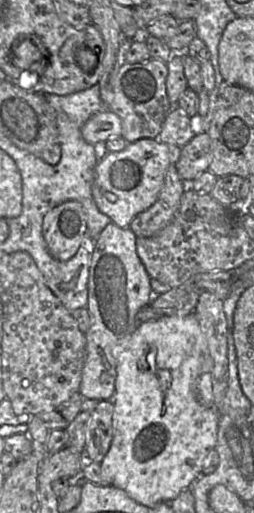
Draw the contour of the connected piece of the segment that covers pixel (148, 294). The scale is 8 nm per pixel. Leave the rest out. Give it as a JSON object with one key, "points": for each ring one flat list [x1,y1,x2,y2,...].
{"points":[[109,223,95,240,88,276,90,328,86,333,86,357,82,370,80,393,85,399,110,400,115,393,117,359,113,349,126,345,136,330,138,311,150,304,155,295,150,276,136,250,136,235,132,230]]}

